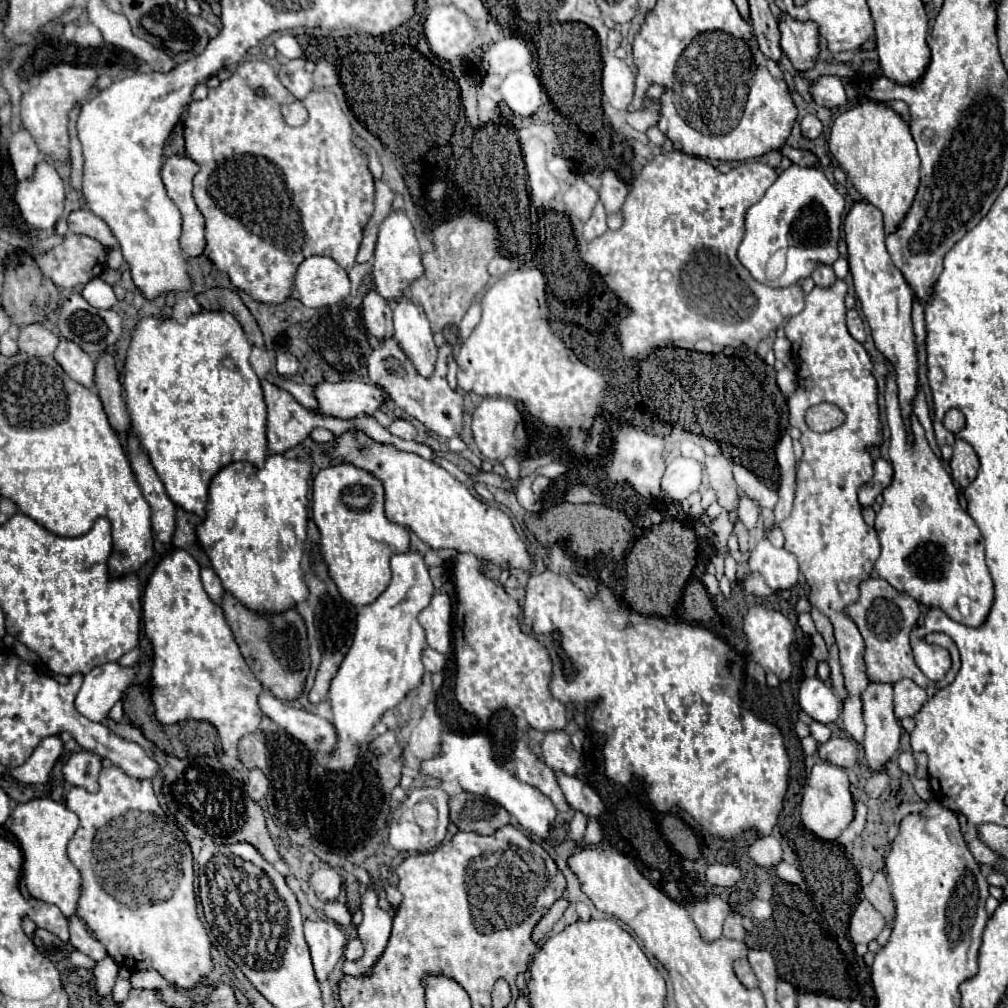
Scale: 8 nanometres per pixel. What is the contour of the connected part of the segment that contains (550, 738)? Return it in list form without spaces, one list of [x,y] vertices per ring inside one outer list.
[[[563,730],[545,734],[541,744],[541,758],[553,772],[565,772],[569,776],[575,776],[581,766],[581,754],[575,752],[569,736]]]

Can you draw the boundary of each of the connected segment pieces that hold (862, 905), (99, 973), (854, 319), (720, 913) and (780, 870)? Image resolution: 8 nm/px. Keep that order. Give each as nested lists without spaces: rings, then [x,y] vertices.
[[[861,900],[851,916],[851,922],[849,922],[851,942],[869,944],[871,940],[875,940],[879,936],[883,926],[885,926],[883,914],[879,910],[875,910],[871,902]]]
[[[103,958],[101,962],[97,962],[95,970],[93,970],[93,976],[95,976],[95,992],[101,996],[101,998],[109,998],[111,992],[113,992],[113,986],[115,986],[115,980],[117,980],[117,962],[113,962],[113,958]]]
[[[847,310],[847,328],[849,328],[849,334],[857,342],[865,342],[865,326],[863,326],[863,320],[857,314],[857,310]]]
[[[711,896],[707,900],[695,902],[689,908],[689,912],[691,912],[691,920],[695,922],[701,938],[705,942],[715,942],[721,938],[721,926],[727,914],[731,912],[731,908],[719,896]]]
[[[779,862],[779,864],[777,864],[777,874],[779,874],[781,880],[785,880],[785,882],[789,882],[789,884],[797,884],[797,886],[803,884],[803,876],[801,876],[797,865]]]

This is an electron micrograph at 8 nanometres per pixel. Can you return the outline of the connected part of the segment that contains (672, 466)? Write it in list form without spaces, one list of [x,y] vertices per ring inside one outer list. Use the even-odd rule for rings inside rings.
[[[675,458],[667,464],[667,470],[661,480],[661,488],[673,500],[685,500],[691,492],[699,490],[703,478],[701,464],[693,458]]]

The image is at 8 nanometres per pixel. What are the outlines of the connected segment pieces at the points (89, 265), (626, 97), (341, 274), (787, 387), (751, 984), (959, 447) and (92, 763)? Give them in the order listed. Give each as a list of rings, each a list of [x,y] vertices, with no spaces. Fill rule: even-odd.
[[[69,234],[63,244],[55,246],[53,250],[49,250],[47,254],[41,254],[35,258],[37,266],[41,268],[41,272],[51,278],[55,282],[55,286],[59,288],[75,288],[79,284],[85,284],[93,278],[97,278],[103,270],[105,270],[105,260],[107,260],[107,248],[89,238],[89,236],[79,236],[79,234]]]
[[[607,56],[603,60],[603,96],[609,100],[609,104],[617,110],[627,110],[627,106],[633,100],[633,88],[635,88],[635,76],[625,60]]]
[[[309,256],[297,268],[295,288],[307,308],[333,306],[349,294],[349,276],[333,258]]]
[[[785,366],[783,370],[777,372],[777,384],[783,390],[783,394],[789,396],[793,392],[793,386],[795,386],[795,372]]]
[[[739,958],[735,962],[735,974],[745,988],[757,988],[757,978],[753,978],[753,972],[751,972],[751,966],[749,966],[747,958]]]
[[[957,440],[953,444],[953,458],[951,458],[951,476],[955,482],[959,482],[963,488],[969,486],[979,470],[979,458],[977,452],[965,442]]]
[[[87,750],[71,754],[63,764],[65,780],[73,786],[85,788],[87,792],[97,792],[99,772],[101,772],[101,758]]]

